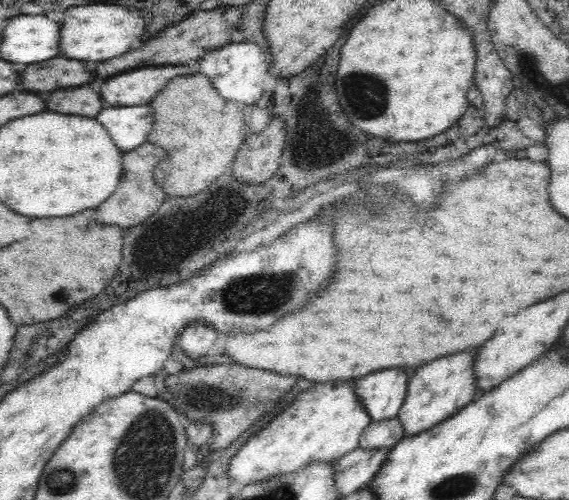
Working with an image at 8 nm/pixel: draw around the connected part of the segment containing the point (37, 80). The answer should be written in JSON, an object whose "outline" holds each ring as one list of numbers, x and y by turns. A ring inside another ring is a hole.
{"outline":[[64,55,27,65,19,75,20,89,46,95,54,89,88,86,90,79,96,77,92,77,93,70,86,65,93,64,66,58]]}

